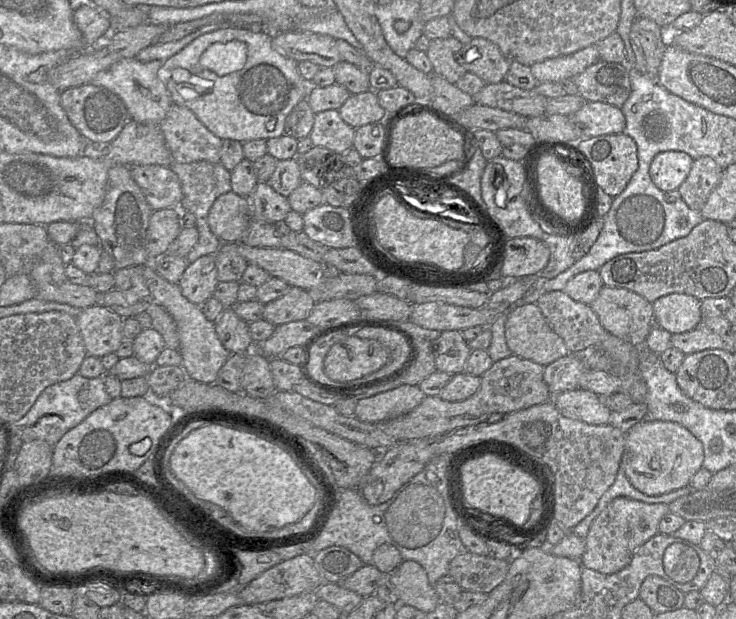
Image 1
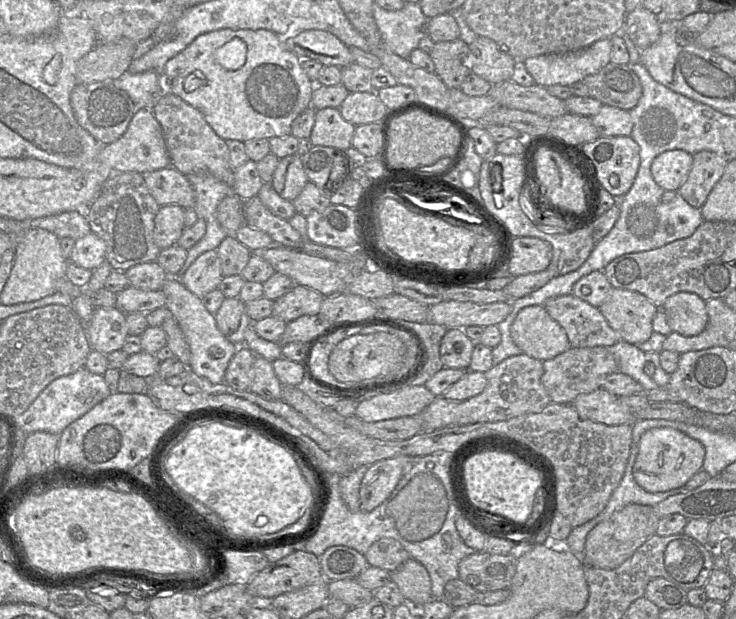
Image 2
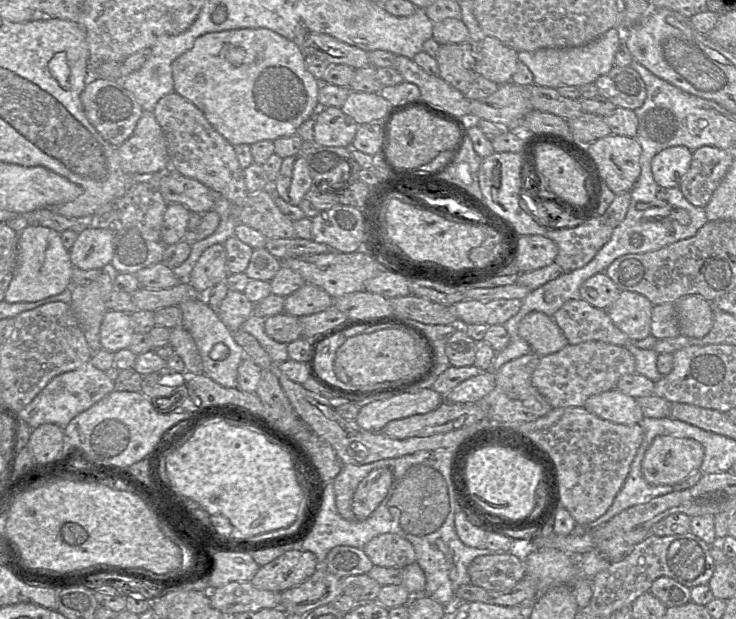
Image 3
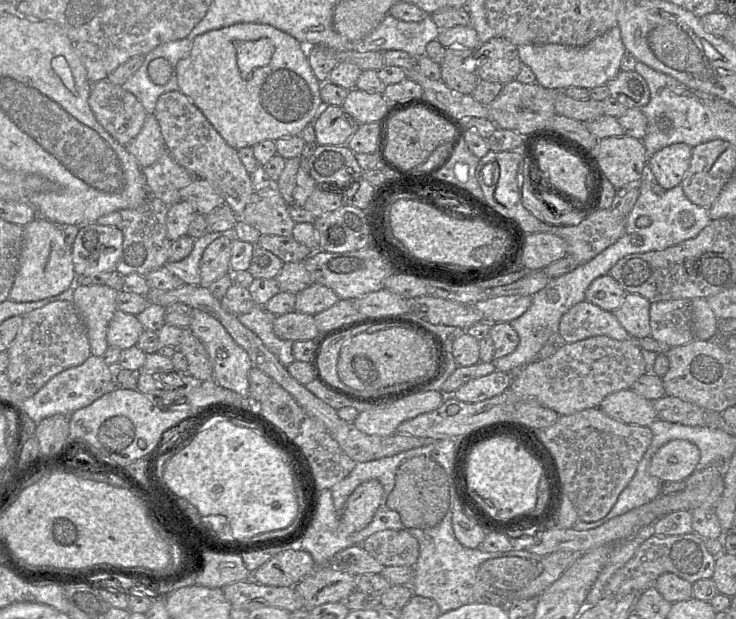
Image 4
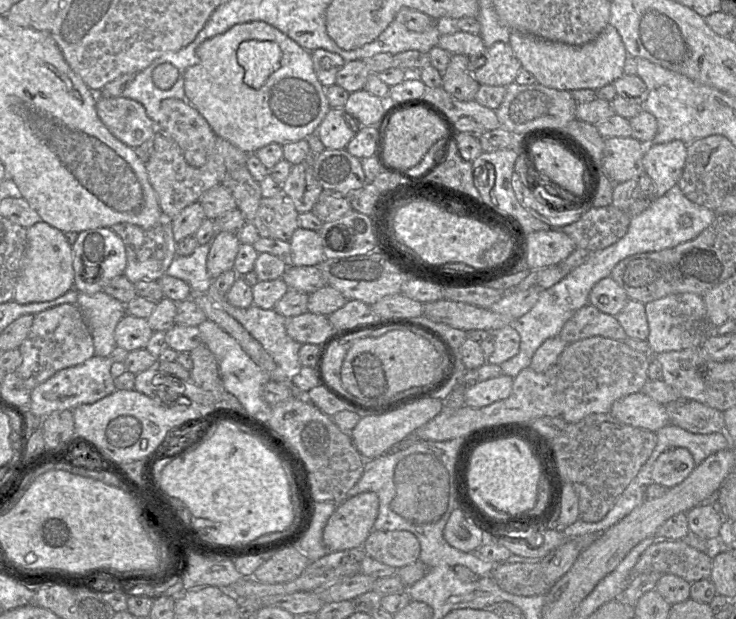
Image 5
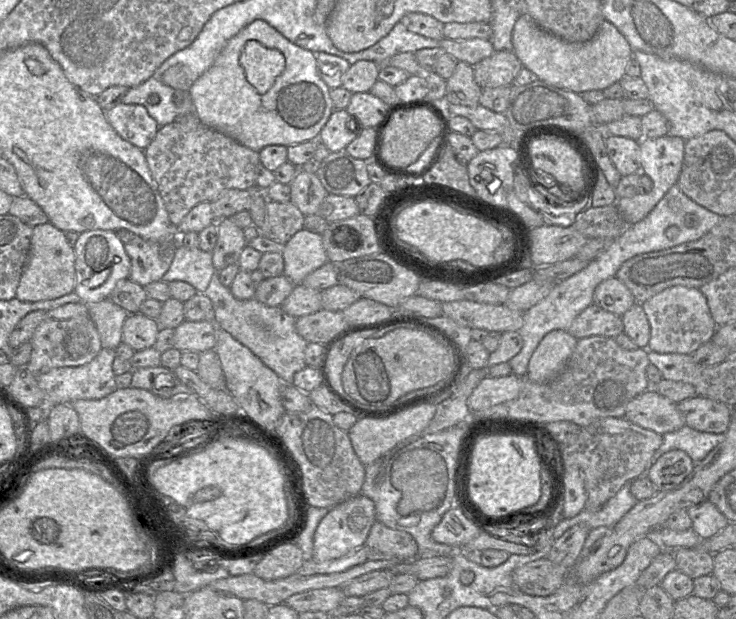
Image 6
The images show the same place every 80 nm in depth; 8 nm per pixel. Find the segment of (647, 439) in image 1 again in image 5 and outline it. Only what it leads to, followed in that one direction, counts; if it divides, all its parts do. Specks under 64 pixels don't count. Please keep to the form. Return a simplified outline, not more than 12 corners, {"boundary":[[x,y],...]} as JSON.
{"boundary":[[686,448],[656,459],[652,479],[672,488],[695,466]]}

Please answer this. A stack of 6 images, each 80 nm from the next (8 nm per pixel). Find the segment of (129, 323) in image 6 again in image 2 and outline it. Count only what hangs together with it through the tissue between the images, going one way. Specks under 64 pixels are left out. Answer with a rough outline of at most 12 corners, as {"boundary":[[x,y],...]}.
{"boundary":[[96,307],[86,326],[91,350],[122,349],[126,314]]}

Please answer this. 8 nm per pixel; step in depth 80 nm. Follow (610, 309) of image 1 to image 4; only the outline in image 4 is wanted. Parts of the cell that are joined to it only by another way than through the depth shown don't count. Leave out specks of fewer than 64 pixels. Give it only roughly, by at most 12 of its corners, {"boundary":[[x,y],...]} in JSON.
{"boundary":[[628,293],[612,313],[632,337],[650,335],[650,304]]}

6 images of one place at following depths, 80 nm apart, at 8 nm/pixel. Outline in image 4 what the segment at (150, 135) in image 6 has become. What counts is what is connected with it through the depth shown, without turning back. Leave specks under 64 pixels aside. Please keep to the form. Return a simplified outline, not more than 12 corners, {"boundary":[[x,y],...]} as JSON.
{"boundary":[[108,79],[92,83],[88,103],[123,146],[147,115],[132,93]]}

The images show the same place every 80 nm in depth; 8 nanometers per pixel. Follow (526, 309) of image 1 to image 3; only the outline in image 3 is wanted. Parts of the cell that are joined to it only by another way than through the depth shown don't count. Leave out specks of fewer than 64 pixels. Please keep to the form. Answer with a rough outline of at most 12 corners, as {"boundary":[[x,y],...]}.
{"boundary":[[538,311],[518,334],[540,357],[568,341],[552,317]]}

